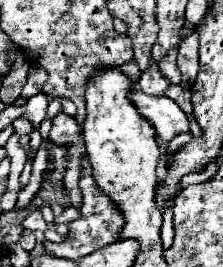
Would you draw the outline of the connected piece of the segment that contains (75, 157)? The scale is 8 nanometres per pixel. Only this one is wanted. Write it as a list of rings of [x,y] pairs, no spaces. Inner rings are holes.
[[[61,112],[53,118],[49,140],[53,140],[55,144],[65,144],[69,147],[67,151],[69,164],[67,164],[67,172],[65,172],[65,186],[69,190],[71,204],[77,208],[83,204],[83,195],[77,186],[77,182],[81,176],[81,156],[86,154],[86,147],[81,134],[82,126],[75,122],[73,116]]]

